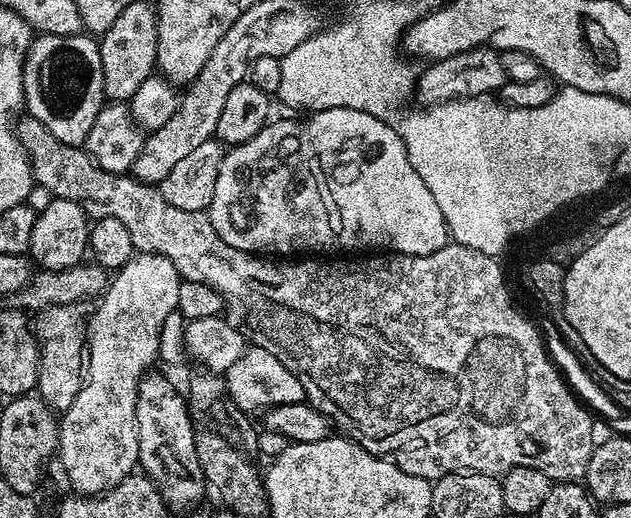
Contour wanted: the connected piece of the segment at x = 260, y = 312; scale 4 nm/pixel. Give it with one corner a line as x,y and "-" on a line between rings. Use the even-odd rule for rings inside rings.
30,116
20,117
17,122
17,133
19,142
23,145
23,150
31,162
34,181
38,185
40,182
44,186
42,189
51,198
73,200
77,204
81,204
81,208
87,213
87,217
92,220
96,218
121,220
121,224
125,224
125,228
129,228
129,236
133,240
136,251
165,256
169,260
173,260
180,279
188,282
200,282
216,290
224,300
226,319
246,331
250,341
256,347
273,352
273,356
277,356
277,360
281,360
281,364
285,364
285,368
289,368
289,372
293,372
293,376
297,376
297,380
301,380
306,401
310,405
316,406
327,417
328,423
334,429
335,426
339,429
336,431
342,437
351,439
351,441
361,448
365,448
371,454
393,456
393,461
397,468
409,472
409,476
421,476
428,480
460,472
504,476
515,468
539,469
547,474
552,483
579,482
586,479
591,451
597,445
597,437
595,438
596,419
593,417
592,411
580,401
575,391
567,385
563,375
559,373
555,363
551,361
540,327
538,325
534,326
511,303
511,294
507,291
507,282
503,279
503,270
499,267
500,259
498,257
485,252
477,252
473,248
463,246
460,242
454,240
448,241
445,248
441,248
429,256
379,252
374,256
359,256
356,262
351,259
351,256
335,256
332,257
335,258
332,262
319,262
323,260
315,256
307,256
302,260
276,260
271,256
247,254
243,250
229,248
229,244
225,244
225,240
221,240
221,236
217,236
217,228
213,228
210,217
204,211
186,211
182,208
175,208
165,200
165,196
162,195
159,188
146,182
139,182
130,173
114,174
113,172
105,172
105,168
101,168
91,161
91,156
86,149
61,144
61,140
57,140
57,136
53,136
53,132
49,132
49,128
45,128
45,124
41,124
41,120
-
385,310
401,310
401,334
397,330
399,328
399,322
397,322
399,318
393,318
395,320
395,324
391,324
393,330
389,330
389,334
379,336
377,340
371,340
371,334
367,334
367,330
371,330
371,326
367,326
367,324
371,324
371,322
375,324
375,318
383,320
383,316
387,314
-
353,334
369,336
369,344
375,346
375,354
369,356
369,352
373,352
373,350
369,350
369,344
351,344
-
383,356
391,356
389,364
393,368
397,366
395,372
401,368
399,374
407,374
407,376
403,376
403,380
393,380
391,382
393,392
389,392
391,386
379,386
379,384
373,382
373,368
381,366

